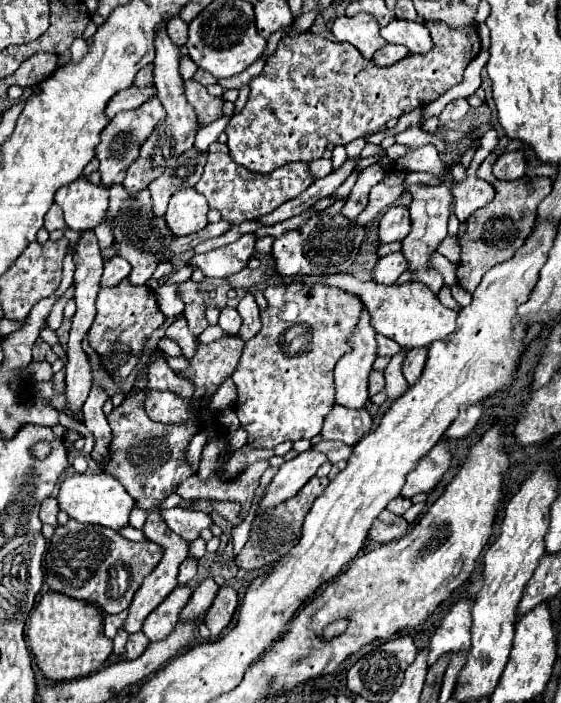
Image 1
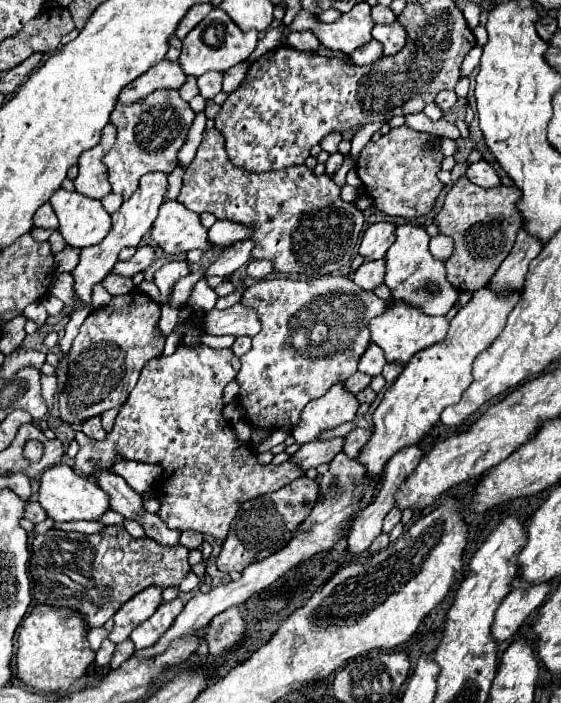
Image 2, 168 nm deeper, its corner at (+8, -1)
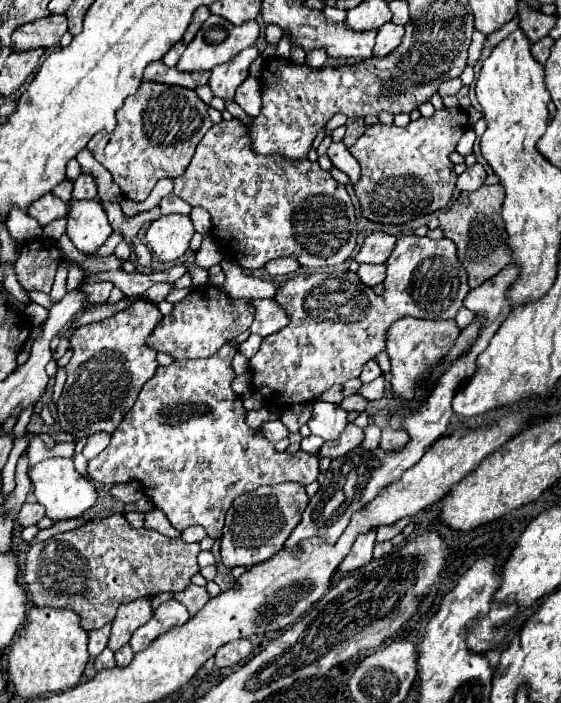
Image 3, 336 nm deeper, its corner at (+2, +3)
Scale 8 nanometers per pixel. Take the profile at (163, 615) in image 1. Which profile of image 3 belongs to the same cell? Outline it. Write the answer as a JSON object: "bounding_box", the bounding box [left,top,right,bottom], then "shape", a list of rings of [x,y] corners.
{"bounding_box":[129,599,189,653],"shape":[[[169,599],[169,601],[161,603],[161,605],[153,611],[153,617],[151,617],[143,627],[139,627],[139,629],[133,633],[129,645],[131,645],[131,649],[133,649],[135,653],[139,653],[139,651],[143,651],[151,641],[155,641],[161,633],[165,633],[165,631],[169,631],[169,629],[173,629],[173,627],[177,627],[177,625],[183,625],[183,623],[187,623],[187,621],[189,621],[189,613],[187,613],[185,605],[181,605],[181,603],[175,601],[175,599]]]}

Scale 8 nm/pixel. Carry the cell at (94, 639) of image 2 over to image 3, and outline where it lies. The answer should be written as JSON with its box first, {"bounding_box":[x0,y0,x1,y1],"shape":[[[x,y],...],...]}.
{"bounding_box":[89,625,111,657],"shape":[[[105,625],[105,627],[89,633],[89,655],[91,657],[97,657],[107,647],[109,631],[111,631],[111,625]]]}

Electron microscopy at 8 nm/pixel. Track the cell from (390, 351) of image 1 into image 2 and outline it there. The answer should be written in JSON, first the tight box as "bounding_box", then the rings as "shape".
{"bounding_box":[359,343,387,377],"shape":[[[371,343],[371,345],[367,347],[367,351],[363,353],[363,357],[359,359],[359,371],[375,377],[375,375],[381,373],[381,369],[383,369],[385,363],[387,363],[387,361],[385,361],[383,349],[379,349],[377,345]]]}

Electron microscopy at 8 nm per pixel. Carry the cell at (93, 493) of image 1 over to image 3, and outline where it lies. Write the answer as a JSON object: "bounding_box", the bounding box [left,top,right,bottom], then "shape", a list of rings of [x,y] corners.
{"bounding_box":[27,459,97,521],"shape":[[[45,459],[27,471],[31,483],[33,483],[33,493],[37,497],[37,503],[45,507],[45,515],[53,521],[61,519],[73,519],[79,517],[83,511],[95,505],[97,501],[97,491],[91,485],[87,477],[81,477],[75,467],[73,459]]]}

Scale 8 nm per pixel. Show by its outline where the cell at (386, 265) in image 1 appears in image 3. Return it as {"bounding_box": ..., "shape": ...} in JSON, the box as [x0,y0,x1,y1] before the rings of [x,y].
{"bounding_box":[357,265,385,287],"shape":[[[359,265],[357,275],[367,287],[375,287],[385,279],[385,265]]]}

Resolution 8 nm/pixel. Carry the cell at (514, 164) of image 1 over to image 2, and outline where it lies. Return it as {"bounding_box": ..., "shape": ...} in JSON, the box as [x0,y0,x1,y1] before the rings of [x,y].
{"bounding_box":[465,159,501,189],"shape":[[[485,159],[473,163],[473,165],[467,169],[465,175],[467,175],[475,185],[485,187],[485,189],[487,189],[487,187],[497,187],[497,185],[501,185],[501,179],[499,179],[497,171],[495,171],[493,165],[487,163]]]}

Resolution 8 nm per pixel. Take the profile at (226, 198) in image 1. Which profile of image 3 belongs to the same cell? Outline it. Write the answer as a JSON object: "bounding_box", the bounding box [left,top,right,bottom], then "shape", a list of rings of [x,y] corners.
{"bounding_box":[173,119,357,269],"shape":[[[235,119],[231,121],[221,121],[217,125],[213,125],[205,137],[201,139],[201,143],[197,145],[195,149],[195,155],[189,163],[189,167],[185,169],[185,173],[181,177],[177,177],[175,181],[175,187],[173,187],[173,193],[177,197],[181,197],[183,201],[187,201],[189,205],[199,205],[203,209],[209,211],[211,215],[211,231],[215,235],[215,239],[219,241],[219,245],[223,245],[223,249],[227,253],[231,253],[231,257],[241,263],[241,267],[245,269],[261,269],[263,265],[267,265],[269,261],[273,259],[279,259],[279,257],[295,257],[303,267],[333,267],[333,265],[341,265],[345,259],[349,259],[349,255],[353,253],[355,249],[355,243],[357,243],[357,221],[355,221],[355,211],[353,211],[353,203],[351,203],[351,197],[347,195],[345,187],[339,185],[331,175],[329,171],[323,171],[319,167],[319,163],[313,163],[309,161],[307,157],[301,157],[301,161],[285,161],[285,157],[265,157],[265,155],[259,155],[259,153],[253,153],[251,149],[251,137],[249,137],[249,131]]]}

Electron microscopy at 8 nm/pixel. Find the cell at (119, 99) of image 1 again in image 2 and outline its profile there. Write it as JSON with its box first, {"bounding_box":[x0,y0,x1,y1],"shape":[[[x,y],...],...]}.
{"bounding_box":[117,59,185,105],"shape":[[[163,59],[159,61],[159,65],[153,65],[147,73],[143,73],[143,77],[131,81],[131,85],[127,85],[127,89],[123,89],[123,93],[119,95],[117,103],[131,105],[157,89],[179,89],[183,81],[185,81],[185,73],[179,61]]]}

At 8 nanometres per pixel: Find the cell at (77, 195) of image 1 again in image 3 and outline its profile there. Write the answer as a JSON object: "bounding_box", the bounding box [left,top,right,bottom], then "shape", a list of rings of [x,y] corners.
{"bounding_box":[67,199,113,255],"shape":[[[97,199],[71,201],[71,213],[67,215],[67,219],[67,235],[73,245],[85,255],[95,255],[113,231]]]}

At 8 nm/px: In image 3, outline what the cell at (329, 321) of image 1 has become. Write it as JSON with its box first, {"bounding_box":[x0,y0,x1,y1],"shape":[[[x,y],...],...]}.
{"bounding_box":[249,235,469,409],"shape":[[[415,235],[399,237],[391,257],[387,259],[387,277],[385,277],[383,295],[375,295],[372,288],[362,285],[360,281],[357,285],[356,282],[352,283],[353,273],[333,271],[333,273],[295,275],[285,283],[281,283],[281,289],[275,301],[287,311],[291,323],[279,333],[265,337],[259,353],[249,361],[249,367],[253,369],[251,371],[253,387],[265,397],[265,401],[271,407],[283,409],[295,403],[315,401],[329,387],[359,377],[363,365],[385,349],[387,333],[395,321],[399,321],[401,317],[415,317],[415,319],[429,319],[429,321],[455,319],[457,311],[463,307],[463,299],[469,293],[467,273],[463,265],[457,261],[453,241],[445,237],[437,241],[429,237],[415,237]]]}

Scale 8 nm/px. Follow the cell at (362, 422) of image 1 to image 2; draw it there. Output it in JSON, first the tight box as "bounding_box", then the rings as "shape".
{"bounding_box":[343,429,371,459],"shape":[[[353,429],[349,435],[343,437],[343,453],[347,453],[347,457],[355,459],[359,449],[369,441],[371,437],[371,431],[369,429]]]}

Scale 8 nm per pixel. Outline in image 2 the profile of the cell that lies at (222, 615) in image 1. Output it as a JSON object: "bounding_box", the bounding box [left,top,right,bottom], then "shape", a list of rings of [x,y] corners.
{"bounding_box":[205,607,245,655],"shape":[[[231,607],[215,615],[205,631],[205,639],[209,643],[211,655],[223,655],[229,647],[237,645],[243,637],[245,637],[245,621],[241,617],[239,607]]]}

